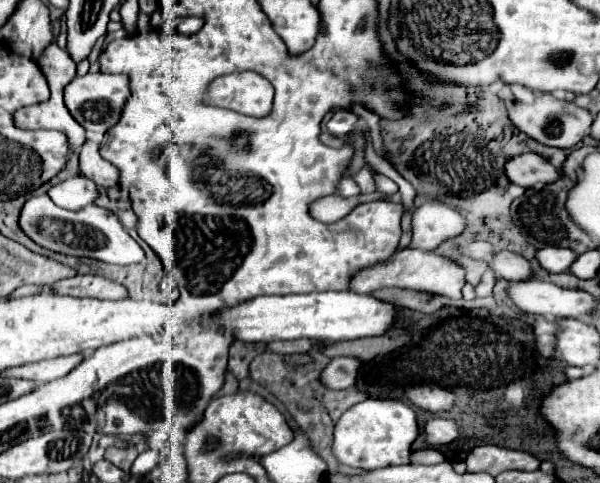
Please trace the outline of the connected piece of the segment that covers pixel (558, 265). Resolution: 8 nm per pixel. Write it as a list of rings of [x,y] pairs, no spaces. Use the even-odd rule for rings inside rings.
[[[545,246],[545,248],[541,248],[537,252],[537,260],[549,272],[567,272],[571,268],[571,264],[577,260],[577,254],[573,250],[569,250],[569,248]]]

